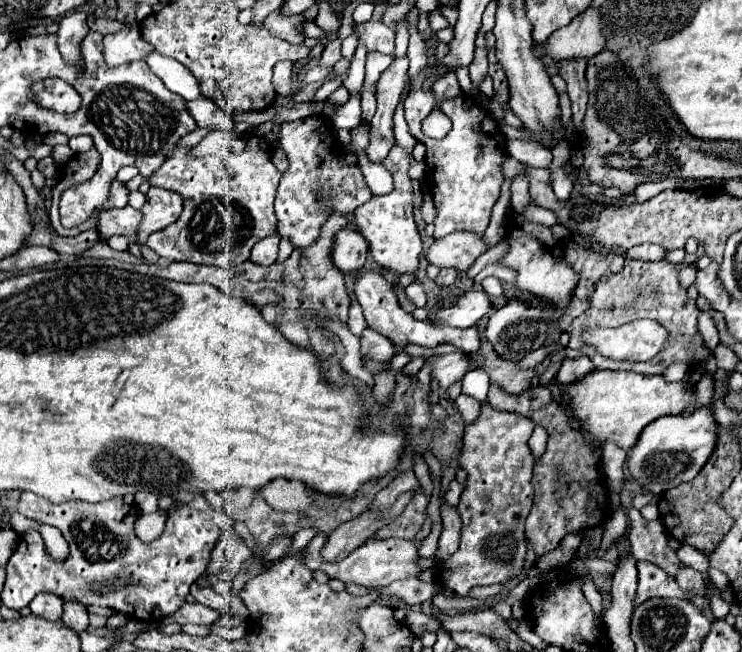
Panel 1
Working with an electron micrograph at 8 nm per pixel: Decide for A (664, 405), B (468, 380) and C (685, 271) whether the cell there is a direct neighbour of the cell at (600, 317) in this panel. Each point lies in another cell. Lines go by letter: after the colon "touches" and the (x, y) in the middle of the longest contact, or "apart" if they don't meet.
A: touches (628, 371)
B: apart
C: touches (678, 280)

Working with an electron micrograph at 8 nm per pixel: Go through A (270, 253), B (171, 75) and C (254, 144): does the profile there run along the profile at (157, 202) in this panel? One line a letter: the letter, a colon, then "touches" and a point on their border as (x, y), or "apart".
A: apart
B: apart
C: touches (181, 211)

